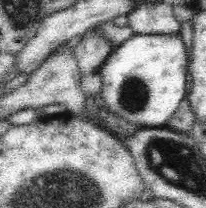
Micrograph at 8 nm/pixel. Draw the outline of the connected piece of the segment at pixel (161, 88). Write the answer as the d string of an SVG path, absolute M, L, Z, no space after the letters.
M180 31L132 35L114 47L99 70L101 95L108 110L140 128L163 127L187 97L188 49Z

